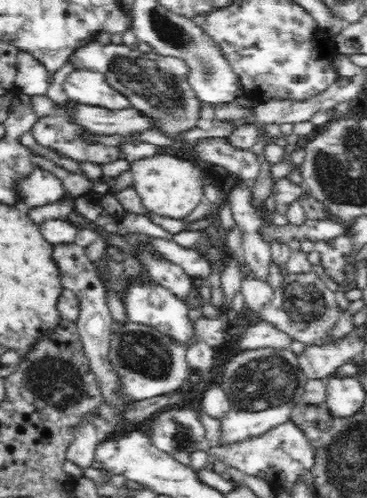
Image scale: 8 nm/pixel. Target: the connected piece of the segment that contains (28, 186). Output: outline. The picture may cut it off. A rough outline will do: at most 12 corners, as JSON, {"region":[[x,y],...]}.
{"region":[[37,166],[19,184],[25,210],[70,197],[60,176]]}

